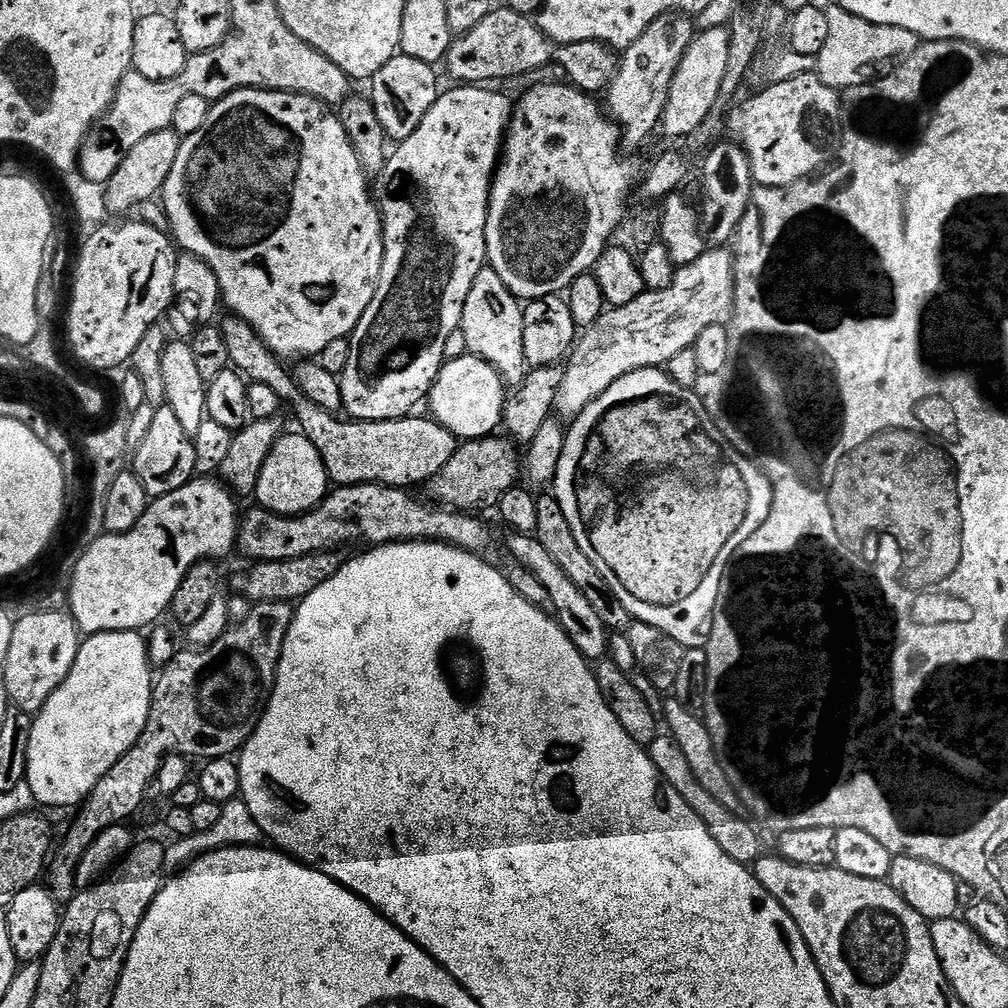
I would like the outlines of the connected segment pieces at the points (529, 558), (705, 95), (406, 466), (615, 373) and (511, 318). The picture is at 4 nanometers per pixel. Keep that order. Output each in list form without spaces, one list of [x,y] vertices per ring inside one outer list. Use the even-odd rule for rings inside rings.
[[[532,534],[509,535],[508,552],[513,556],[515,563],[533,572],[534,576],[542,582],[547,593],[550,594],[551,611],[555,619],[559,620],[564,628],[564,633],[574,642],[574,646],[582,653],[584,659],[589,662],[603,661],[610,652],[610,629],[604,625],[602,618],[598,616],[594,606],[586,602],[586,596],[582,594],[570,578],[566,578],[566,572],[546,554],[546,548],[542,542],[536,540]]]
[[[727,27],[705,28],[692,41],[674,74],[664,117],[659,122],[659,127],[662,132],[664,128],[666,135],[691,137],[706,121],[711,108],[721,95],[722,80],[726,75],[728,47]]]
[[[228,316],[220,324],[228,348],[230,364],[251,383],[268,386],[292,406],[301,435],[318,450],[326,466],[329,481],[337,487],[356,484],[384,484],[405,490],[423,485],[433,478],[459,447],[458,438],[435,419],[419,416],[394,420],[353,421],[340,419],[322,410],[301,391],[295,377],[284,368],[285,363],[265,346],[257,332],[240,317]]]
[[[713,247],[703,252],[694,262],[677,267],[672,283],[665,288],[644,291],[634,302],[626,302],[626,306],[609,307],[575,341],[570,355],[567,357],[568,368],[563,369],[564,377],[556,392],[555,411],[561,417],[575,418],[584,411],[587,404],[596,400],[618,378],[637,371],[640,368],[660,368],[667,366],[676,354],[691,349],[708,326],[724,324],[732,311],[732,289],[734,287],[734,256],[727,247]]]
[[[485,266],[474,278],[470,294],[466,294],[466,306],[462,306],[460,333],[466,338],[466,346],[471,355],[482,358],[494,366],[505,381],[519,382],[526,375],[526,363],[523,354],[523,314],[521,301],[498,278],[498,274]]]

